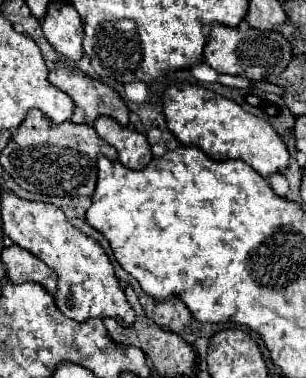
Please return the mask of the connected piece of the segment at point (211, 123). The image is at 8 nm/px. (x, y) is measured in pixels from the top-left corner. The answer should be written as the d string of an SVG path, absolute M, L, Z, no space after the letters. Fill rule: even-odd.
M172 83L164 95L164 117L168 129L184 145L198 145L210 159L242 159L262 177L282 173L288 167L288 151L272 127L254 115L248 115L234 101L216 95L210 89L190 83Z

